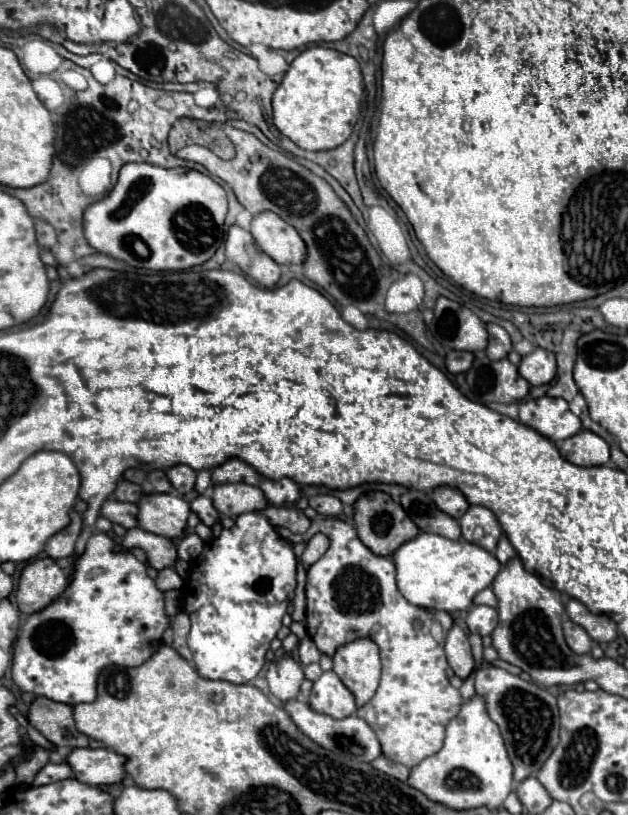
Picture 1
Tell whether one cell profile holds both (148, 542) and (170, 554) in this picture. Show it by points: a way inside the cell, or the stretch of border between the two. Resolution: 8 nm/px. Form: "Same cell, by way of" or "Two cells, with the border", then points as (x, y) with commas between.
Same cell, by way of (151, 542)

